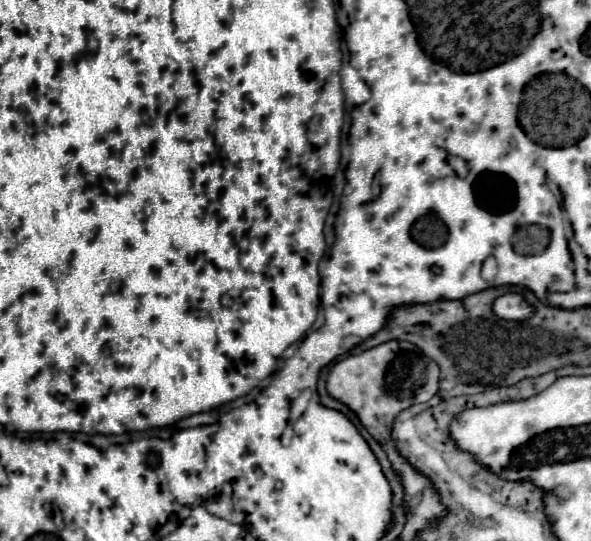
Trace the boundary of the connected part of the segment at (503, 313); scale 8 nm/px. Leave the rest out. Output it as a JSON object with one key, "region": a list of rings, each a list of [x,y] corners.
{"region":[[[506,292],[504,296],[494,300],[492,312],[494,312],[494,316],[498,316],[502,320],[522,322],[522,320],[528,320],[534,314],[534,308],[526,302],[526,298],[522,294]]]}

